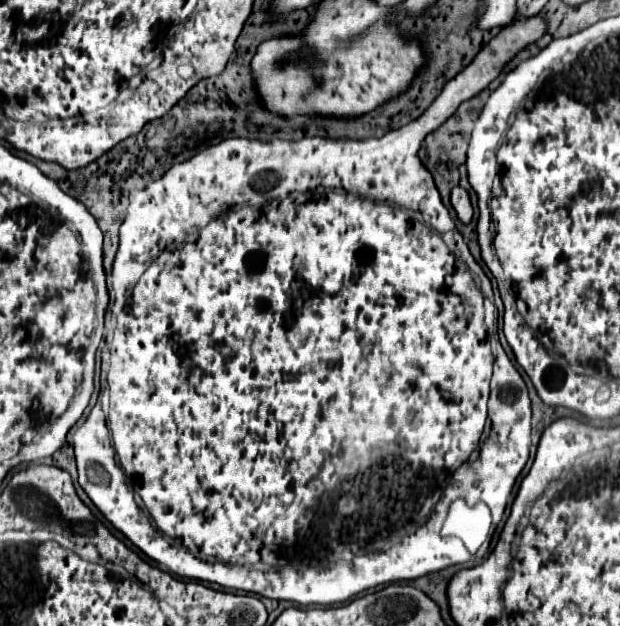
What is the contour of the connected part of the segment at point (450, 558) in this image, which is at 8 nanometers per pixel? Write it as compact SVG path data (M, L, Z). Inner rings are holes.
M517 17L477 53L471 65L467 65L445 85L441 95L419 119L397 131L389 131L381 139L335 141L323 137L305 137L301 141L277 139L271 143L257 139L225 139L219 145L197 153L189 161L173 165L161 179L151 181L143 191L133 195L127 217L119 229L119 251L115 255L111 273L111 285L115 293L111 309L113 320L123 310L111 343L111 367L107 373L111 391L108 423L113 429L113 445L101 403L91 409L85 423L75 431L73 445L79 485L95 503L95 507L109 519L109 523L147 557L179 577L209 581L225 589L241 589L267 599L293 601L301 606L326 606L341 604L353 595L377 585L411 581L445 567L471 561L473 555L461 541L439 535L447 509L457 497L465 499L469 505L475 505L477 501L485 503L491 509L491 535L494 533L503 517L515 479L529 459L531 401L519 371L511 365L499 339L493 339L499 338L496 309L485 311L483 296L493 301L491 281L470 253L463 237L457 233L449 211L441 203L433 177L423 167L417 151L427 133L443 125L463 101L479 95L495 77L499 77L503 67L521 49L537 43L545 31L545 17ZM420 216L425 223L419 223ZM469 269L481 279L481 291L475 285ZM488 399L491 433L481 441L477 457L465 463L469 453L475 451L485 427ZM113 447L119 455L123 471L117 461L105 461L105 453L113 453ZM109 473L123 473L123 477L107 477ZM439 477L449 477L445 487L439 485ZM137 487L149 515L143 513L133 497ZM169 537L173 541L181 541L181 545L173 545Z

